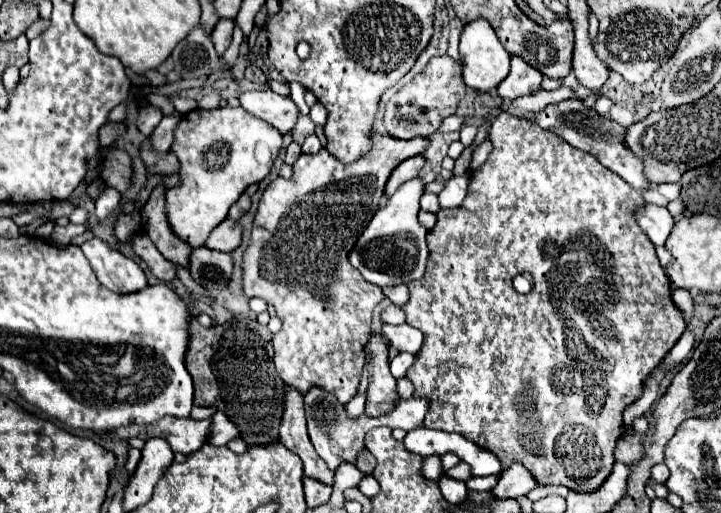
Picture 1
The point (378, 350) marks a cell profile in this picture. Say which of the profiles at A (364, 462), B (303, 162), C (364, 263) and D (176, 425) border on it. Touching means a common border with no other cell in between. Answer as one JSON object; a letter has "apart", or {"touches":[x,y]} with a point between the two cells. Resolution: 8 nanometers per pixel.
{"A":"apart","B":{"touches":[367,343]},"C":"apart","D":"apart"}

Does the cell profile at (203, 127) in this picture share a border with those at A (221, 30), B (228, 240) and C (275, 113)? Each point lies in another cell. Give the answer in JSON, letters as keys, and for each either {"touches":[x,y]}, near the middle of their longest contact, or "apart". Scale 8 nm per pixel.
{"A":"apart","B":{"touches":[212,231]},"C":{"touches":[261,119]}}

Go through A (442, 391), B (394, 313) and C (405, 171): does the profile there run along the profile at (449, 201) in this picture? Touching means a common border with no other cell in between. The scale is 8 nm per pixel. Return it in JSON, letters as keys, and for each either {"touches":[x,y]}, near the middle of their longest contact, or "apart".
{"A":{"touches":[464,198]},"B":"apart","C":"apart"}

